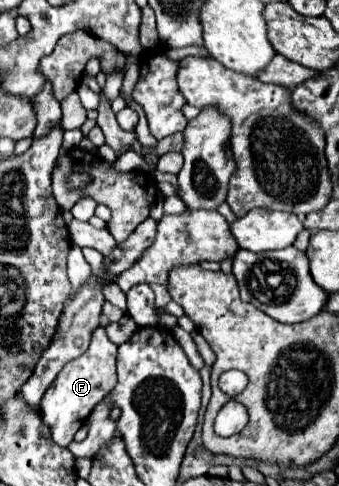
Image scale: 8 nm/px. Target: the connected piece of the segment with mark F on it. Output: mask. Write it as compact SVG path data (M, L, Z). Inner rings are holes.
M97 328L91 336L91 344L87 352L67 362L61 374L53 380L53 384L49 386L49 390L41 400L41 414L43 414L43 422L51 428L55 444L69 446L73 442L75 432L85 424L95 404L101 402L113 390L113 386L117 384L115 354L117 354L117 346L107 338L105 328Z

